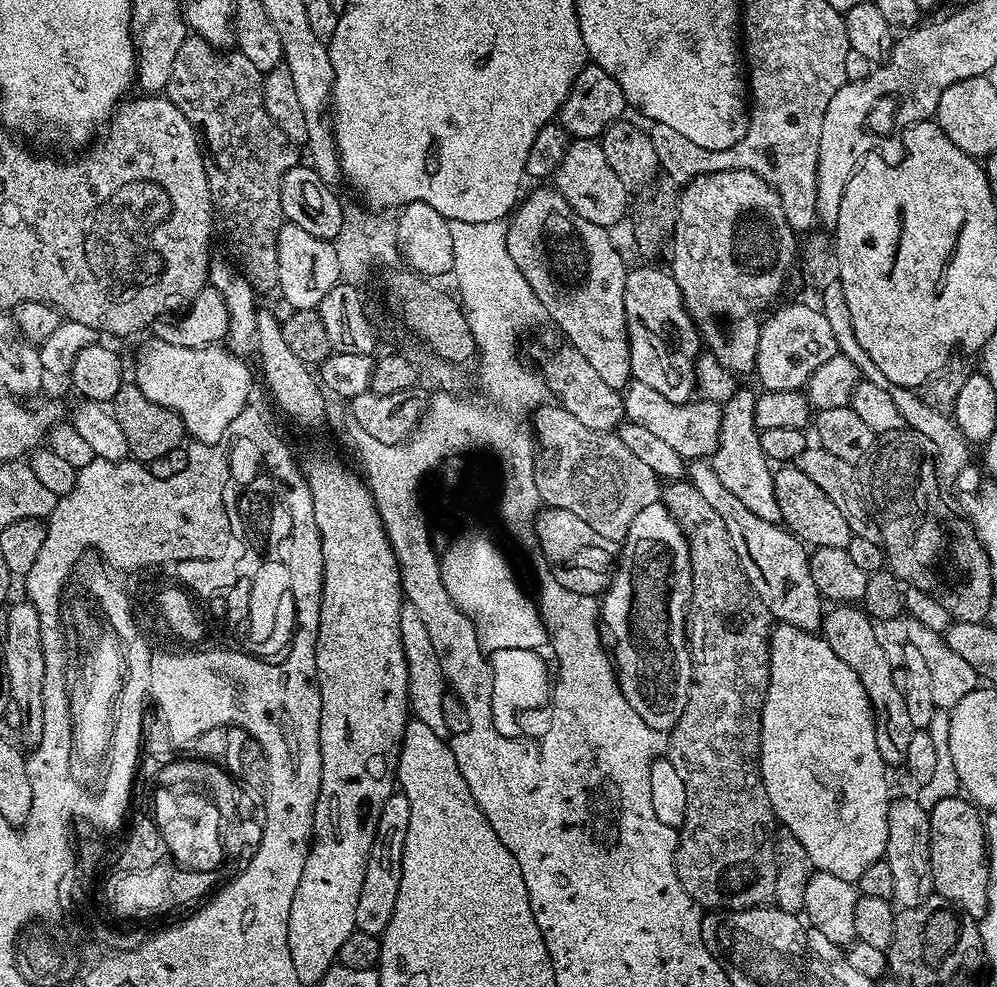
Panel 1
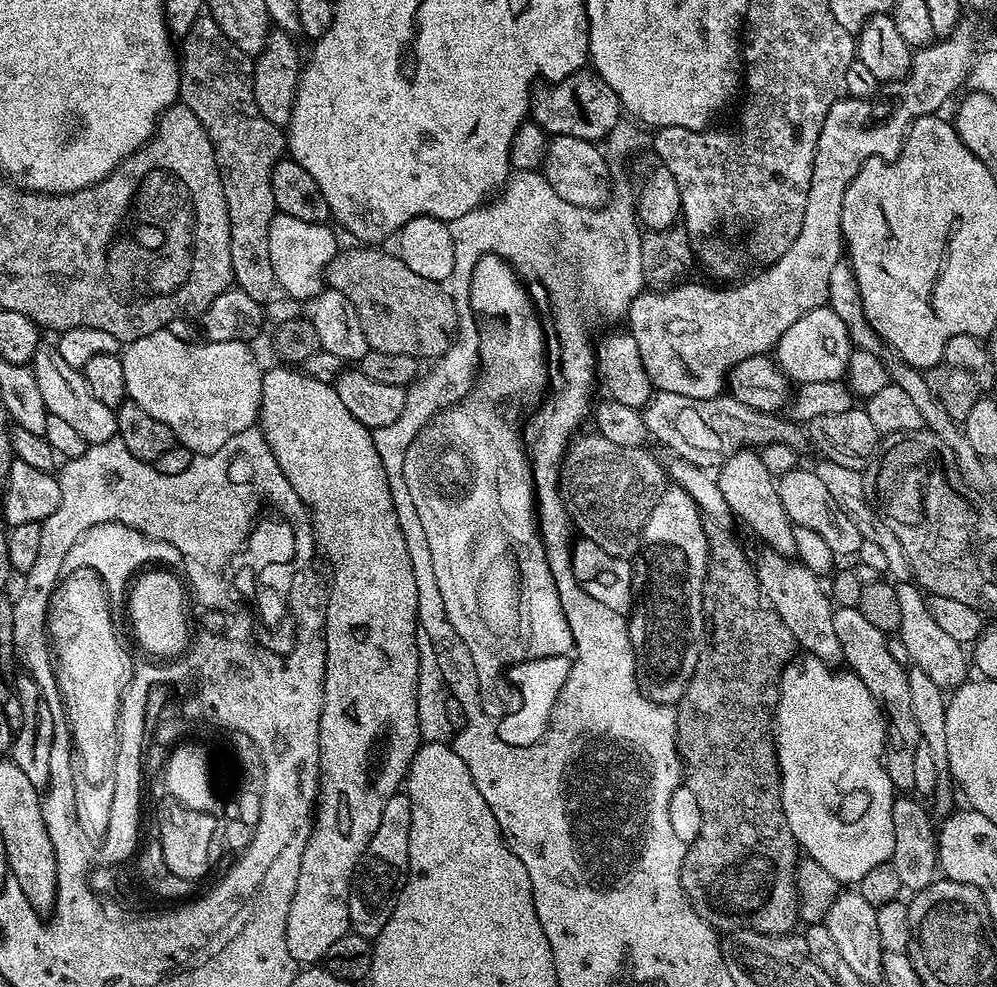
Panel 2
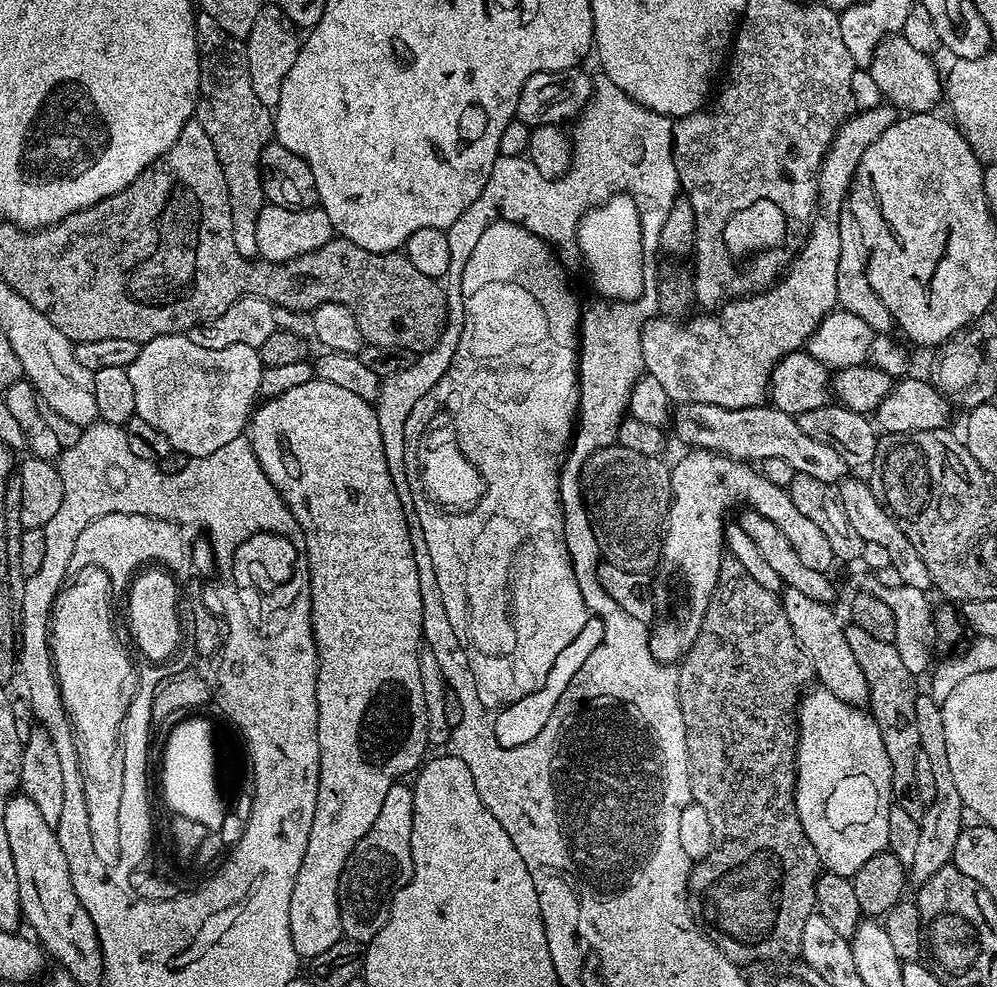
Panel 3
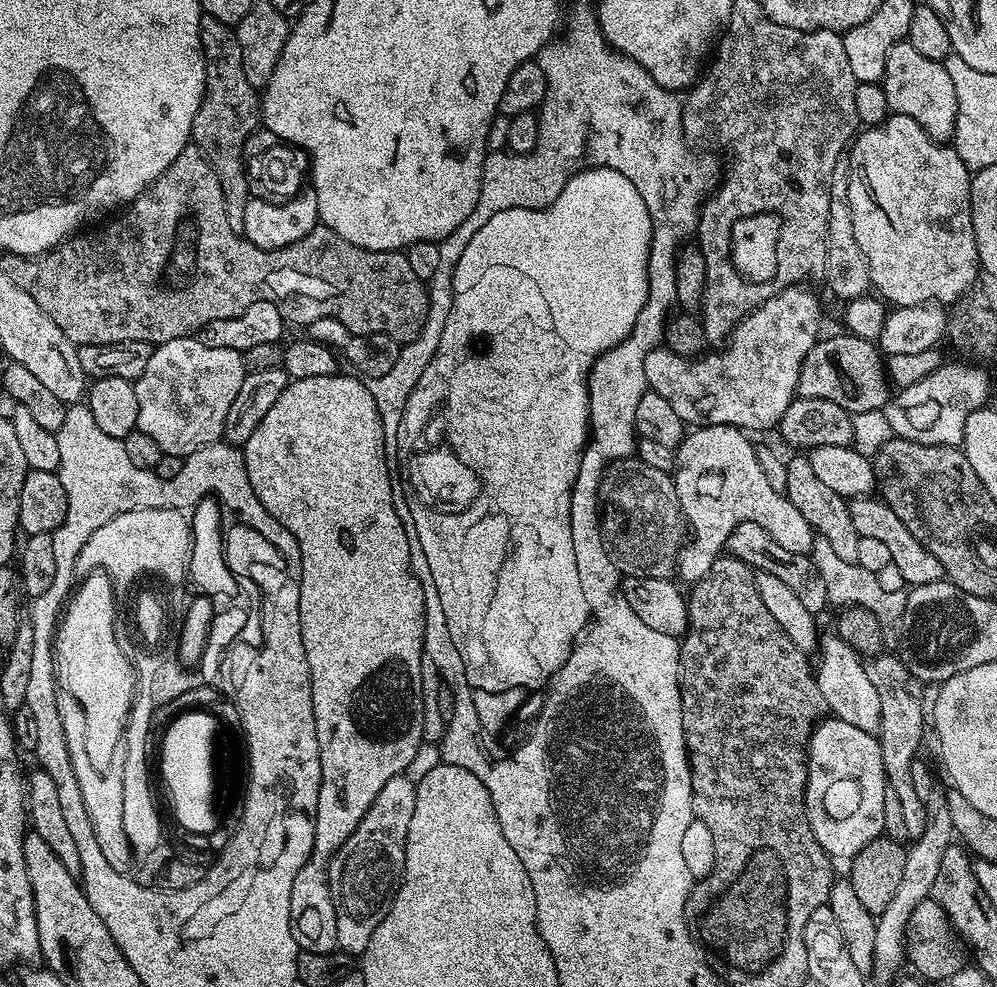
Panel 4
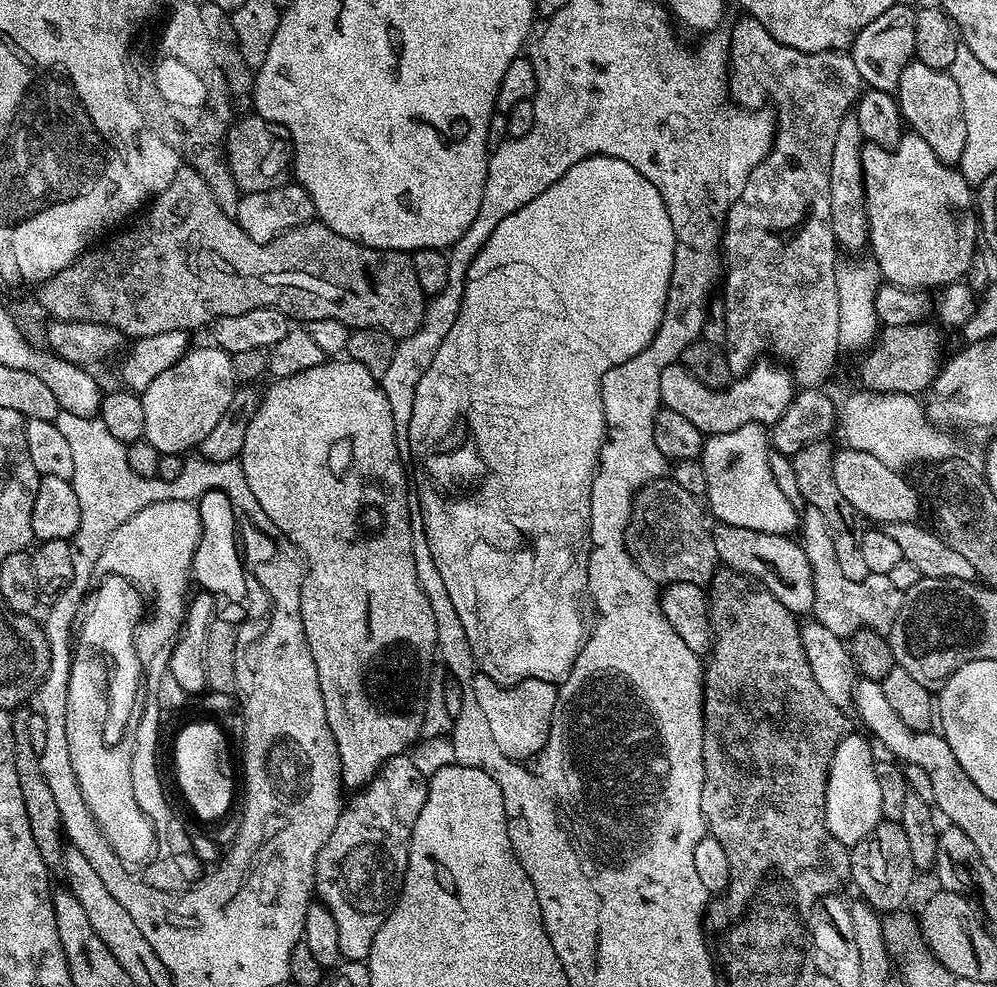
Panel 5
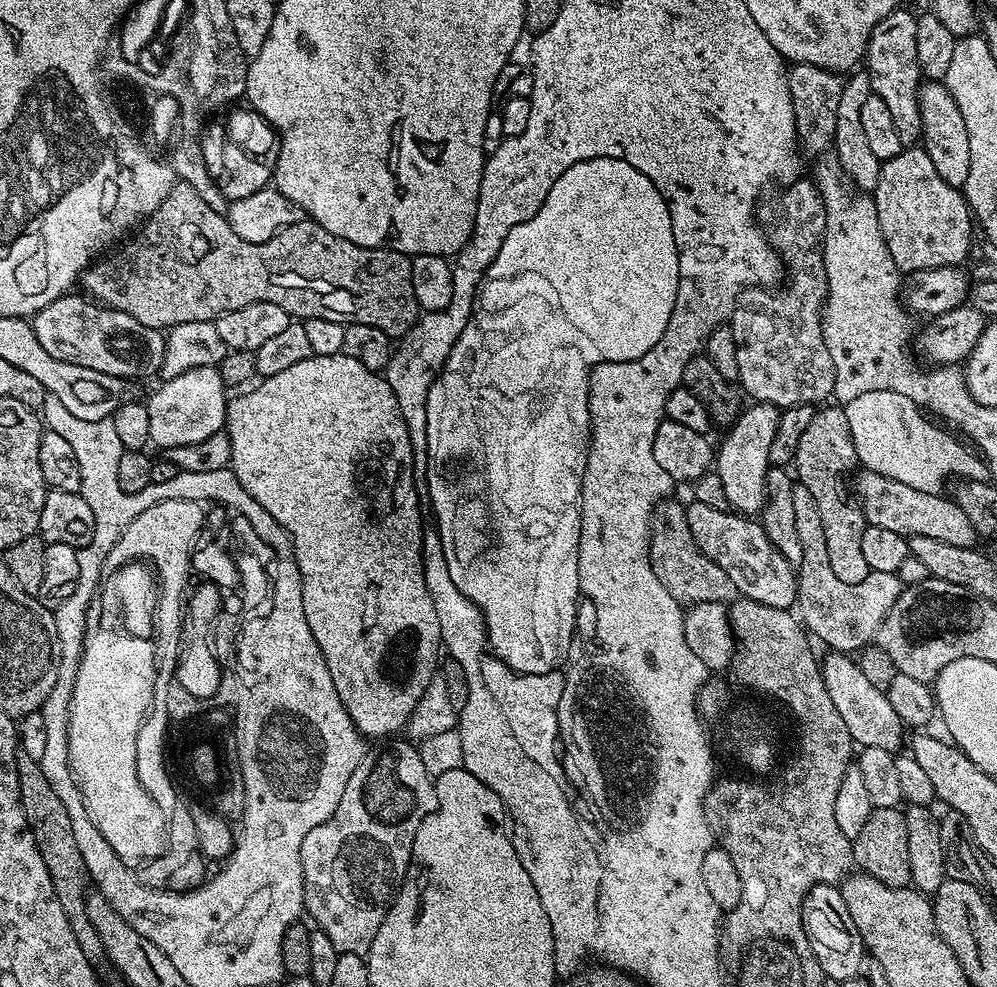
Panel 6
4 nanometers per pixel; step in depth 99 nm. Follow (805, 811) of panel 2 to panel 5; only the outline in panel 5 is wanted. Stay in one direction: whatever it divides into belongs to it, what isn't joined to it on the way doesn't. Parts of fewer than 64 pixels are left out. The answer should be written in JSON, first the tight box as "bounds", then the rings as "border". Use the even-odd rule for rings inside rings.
{"bounds":[824,735,883,846],"border":[[[852,735],[841,736],[836,743],[836,749],[832,751],[832,757],[828,760],[828,777],[824,791],[824,825],[829,834],[845,846],[862,842],[866,834],[870,834],[880,825],[883,817],[882,786],[877,775],[877,765],[872,760],[873,745],[867,735]]]}

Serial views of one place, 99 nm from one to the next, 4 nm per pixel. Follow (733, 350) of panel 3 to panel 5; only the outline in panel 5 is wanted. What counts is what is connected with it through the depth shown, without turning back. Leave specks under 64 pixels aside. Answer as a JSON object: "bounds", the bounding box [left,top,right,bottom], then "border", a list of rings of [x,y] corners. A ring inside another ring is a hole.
{"bounds":[660,362,794,437],"border":[[[675,362],[661,372],[660,403],[674,410],[674,414],[686,418],[686,422],[690,422],[690,426],[694,426],[705,437],[726,434],[747,424],[771,426],[782,418],[786,406],[790,406],[794,381],[787,367],[776,362],[764,363],[753,364],[743,376],[733,379],[725,388],[708,388],[695,380],[681,363]]]}

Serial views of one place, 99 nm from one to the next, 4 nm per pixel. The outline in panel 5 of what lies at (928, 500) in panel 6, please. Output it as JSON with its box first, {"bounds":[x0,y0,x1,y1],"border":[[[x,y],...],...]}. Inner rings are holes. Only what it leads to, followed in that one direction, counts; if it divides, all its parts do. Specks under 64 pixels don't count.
{"bounds":[830,447,922,526],"border":[[[841,447],[830,461],[832,470],[832,488],[837,492],[850,507],[856,512],[861,512],[868,520],[877,520],[877,525],[891,526],[894,524],[911,524],[917,519],[920,508],[922,512],[922,496],[919,491],[916,492],[903,480],[901,473],[893,468],[891,464],[883,464],[874,454],[863,452],[857,448]]]}

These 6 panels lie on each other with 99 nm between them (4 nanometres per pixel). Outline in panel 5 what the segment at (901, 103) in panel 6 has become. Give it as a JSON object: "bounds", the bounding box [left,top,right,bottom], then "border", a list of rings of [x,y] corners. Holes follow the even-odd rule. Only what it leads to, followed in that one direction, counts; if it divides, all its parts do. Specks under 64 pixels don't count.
{"bounds":[850,3,916,93],"border":[[[907,3],[902,6],[894,6],[890,10],[886,10],[886,14],[878,14],[878,18],[874,18],[874,22],[870,22],[870,26],[866,26],[857,34],[856,40],[851,46],[850,55],[861,81],[869,89],[895,93],[902,70],[907,64],[912,63],[916,54],[914,46],[915,17],[915,11]]]}

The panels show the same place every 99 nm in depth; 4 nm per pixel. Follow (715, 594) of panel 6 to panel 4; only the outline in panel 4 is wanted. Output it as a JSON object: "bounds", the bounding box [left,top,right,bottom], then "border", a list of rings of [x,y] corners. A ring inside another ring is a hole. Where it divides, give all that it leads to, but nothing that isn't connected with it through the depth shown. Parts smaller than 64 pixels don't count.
{"bounds":[599,458,686,578],"border":[[[638,458],[615,460],[604,470],[599,507],[602,509],[603,539],[608,540],[621,565],[629,564],[633,573],[654,578],[677,575],[680,550],[686,544],[686,521],[680,509],[675,479],[669,473]]]}

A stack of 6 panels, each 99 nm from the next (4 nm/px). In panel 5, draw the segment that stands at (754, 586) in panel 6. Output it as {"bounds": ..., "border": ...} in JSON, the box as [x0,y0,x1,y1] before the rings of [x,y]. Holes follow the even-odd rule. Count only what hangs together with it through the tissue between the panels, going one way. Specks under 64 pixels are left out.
{"bounds":[714,527,814,614],"border":[[[721,527],[715,533],[714,543],[719,563],[725,568],[731,568],[733,572],[747,576],[759,587],[766,589],[786,610],[793,614],[806,614],[812,612],[814,604],[814,592],[812,571],[810,562],[806,558],[803,547],[796,544],[788,536],[771,536],[762,534],[754,528],[730,528]]]}

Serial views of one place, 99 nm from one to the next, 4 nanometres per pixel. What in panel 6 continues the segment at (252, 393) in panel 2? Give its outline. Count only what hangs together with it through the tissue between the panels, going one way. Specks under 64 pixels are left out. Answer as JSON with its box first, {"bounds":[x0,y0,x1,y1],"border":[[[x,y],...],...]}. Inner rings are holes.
{"bounds":[146,367,230,449],"border":[[[219,367],[186,370],[186,374],[178,374],[178,378],[170,378],[159,386],[161,388],[146,400],[150,414],[150,441],[157,444],[157,449],[191,446],[225,427],[230,396],[220,377]]]}

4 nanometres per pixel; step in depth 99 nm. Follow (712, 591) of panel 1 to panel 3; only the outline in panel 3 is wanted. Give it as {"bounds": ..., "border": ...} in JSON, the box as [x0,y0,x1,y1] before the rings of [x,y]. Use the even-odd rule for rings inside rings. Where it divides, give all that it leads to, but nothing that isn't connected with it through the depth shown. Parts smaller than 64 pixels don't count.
{"bounds":[676,555,822,966],"border":[[[725,555],[720,561],[720,577],[716,583],[714,594],[710,598],[710,606],[706,610],[706,618],[702,618],[702,626],[694,646],[690,646],[688,655],[679,665],[676,681],[678,682],[678,706],[682,710],[682,722],[686,726],[686,750],[688,751],[688,773],[694,803],[702,806],[710,817],[710,826],[714,834],[714,842],[710,846],[710,854],[699,861],[688,874],[688,909],[698,921],[705,936],[710,939],[737,966],[751,965],[753,962],[780,962],[792,958],[799,953],[802,942],[802,926],[806,926],[806,918],[816,912],[816,880],[822,871],[820,855],[814,850],[810,838],[802,830],[802,822],[796,809],[796,738],[798,735],[798,709],[805,695],[808,683],[813,683],[814,673],[810,658],[804,653],[804,647],[796,640],[794,630],[784,613],[783,603],[777,593],[766,590],[760,583],[754,582],[749,571],[742,563],[731,555]]]}

